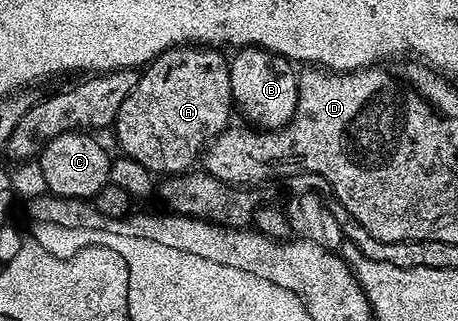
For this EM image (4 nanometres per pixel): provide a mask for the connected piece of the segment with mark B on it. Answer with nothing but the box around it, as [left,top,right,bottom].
[230,45,299,131]

